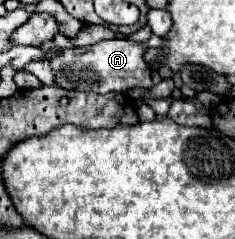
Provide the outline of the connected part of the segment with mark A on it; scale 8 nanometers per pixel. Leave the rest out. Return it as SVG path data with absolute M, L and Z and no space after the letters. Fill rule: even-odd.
M126 38L102 40L92 46L78 46L78 48L68 48L68 50L62 50L54 44L54 40L48 40L40 48L52 66L54 84L64 90L74 88L82 92L108 94L108 92L128 92L132 88L152 88L150 68L142 58L146 48ZM50 52L56 52L56 54L50 56Z

